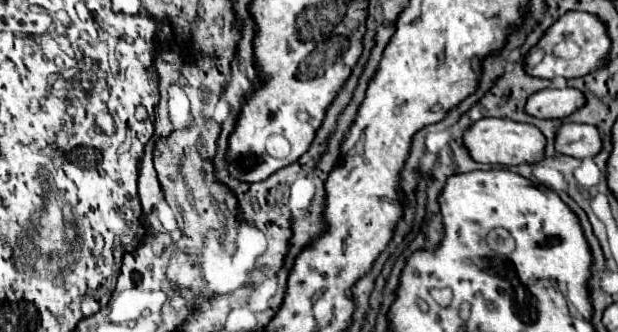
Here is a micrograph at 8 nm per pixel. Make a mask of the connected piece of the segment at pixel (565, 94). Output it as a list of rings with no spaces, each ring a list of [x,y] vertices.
[[[547,87],[527,99],[525,113],[537,119],[563,119],[581,107],[581,103],[585,103],[585,99],[581,99],[581,91],[573,91],[571,87]]]

